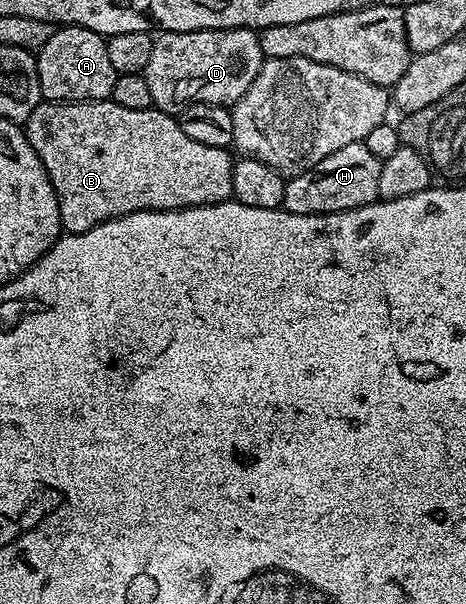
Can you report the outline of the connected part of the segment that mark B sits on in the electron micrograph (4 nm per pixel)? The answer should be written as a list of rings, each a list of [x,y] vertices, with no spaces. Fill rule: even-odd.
[[[110,99],[88,101],[85,103],[53,103],[41,101],[33,113],[29,113],[25,124],[25,134],[29,145],[41,157],[41,165],[45,165],[45,173],[49,173],[49,181],[57,193],[59,202],[59,216],[63,222],[64,232],[76,235],[93,229],[98,223],[104,223],[107,219],[116,219],[119,215],[128,215],[134,211],[180,211],[186,207],[208,207],[214,203],[226,203],[232,198],[233,169],[235,159],[232,152],[225,147],[214,147],[213,145],[201,145],[192,141],[179,124],[174,114],[158,109],[121,109],[121,105],[112,103]]]

